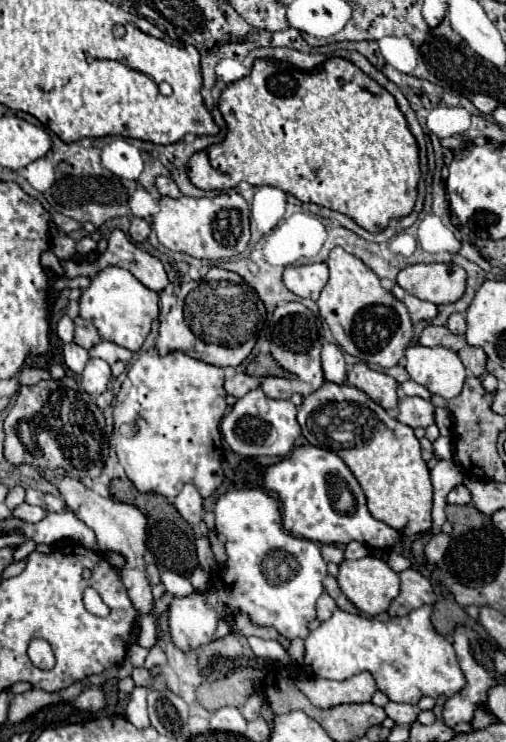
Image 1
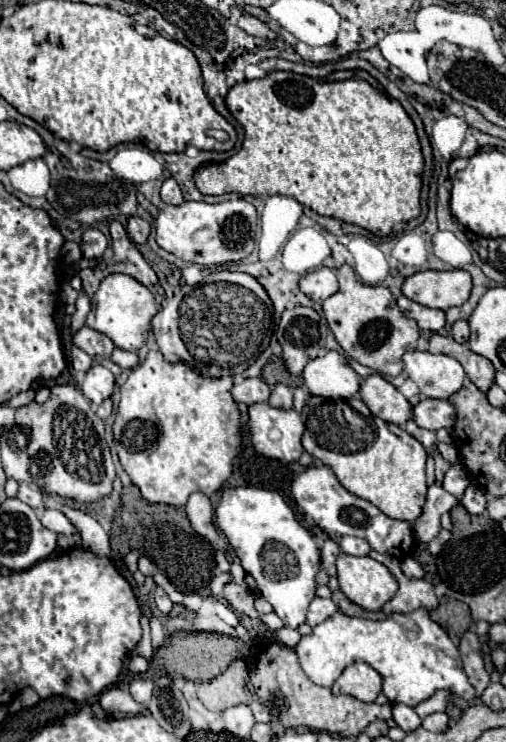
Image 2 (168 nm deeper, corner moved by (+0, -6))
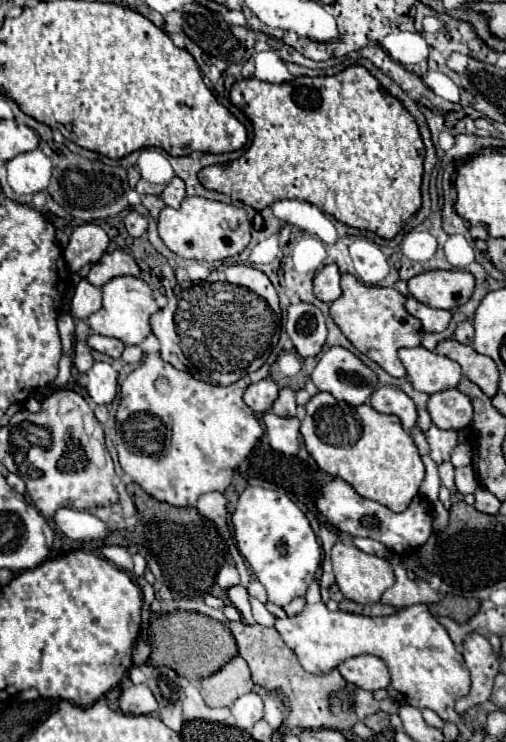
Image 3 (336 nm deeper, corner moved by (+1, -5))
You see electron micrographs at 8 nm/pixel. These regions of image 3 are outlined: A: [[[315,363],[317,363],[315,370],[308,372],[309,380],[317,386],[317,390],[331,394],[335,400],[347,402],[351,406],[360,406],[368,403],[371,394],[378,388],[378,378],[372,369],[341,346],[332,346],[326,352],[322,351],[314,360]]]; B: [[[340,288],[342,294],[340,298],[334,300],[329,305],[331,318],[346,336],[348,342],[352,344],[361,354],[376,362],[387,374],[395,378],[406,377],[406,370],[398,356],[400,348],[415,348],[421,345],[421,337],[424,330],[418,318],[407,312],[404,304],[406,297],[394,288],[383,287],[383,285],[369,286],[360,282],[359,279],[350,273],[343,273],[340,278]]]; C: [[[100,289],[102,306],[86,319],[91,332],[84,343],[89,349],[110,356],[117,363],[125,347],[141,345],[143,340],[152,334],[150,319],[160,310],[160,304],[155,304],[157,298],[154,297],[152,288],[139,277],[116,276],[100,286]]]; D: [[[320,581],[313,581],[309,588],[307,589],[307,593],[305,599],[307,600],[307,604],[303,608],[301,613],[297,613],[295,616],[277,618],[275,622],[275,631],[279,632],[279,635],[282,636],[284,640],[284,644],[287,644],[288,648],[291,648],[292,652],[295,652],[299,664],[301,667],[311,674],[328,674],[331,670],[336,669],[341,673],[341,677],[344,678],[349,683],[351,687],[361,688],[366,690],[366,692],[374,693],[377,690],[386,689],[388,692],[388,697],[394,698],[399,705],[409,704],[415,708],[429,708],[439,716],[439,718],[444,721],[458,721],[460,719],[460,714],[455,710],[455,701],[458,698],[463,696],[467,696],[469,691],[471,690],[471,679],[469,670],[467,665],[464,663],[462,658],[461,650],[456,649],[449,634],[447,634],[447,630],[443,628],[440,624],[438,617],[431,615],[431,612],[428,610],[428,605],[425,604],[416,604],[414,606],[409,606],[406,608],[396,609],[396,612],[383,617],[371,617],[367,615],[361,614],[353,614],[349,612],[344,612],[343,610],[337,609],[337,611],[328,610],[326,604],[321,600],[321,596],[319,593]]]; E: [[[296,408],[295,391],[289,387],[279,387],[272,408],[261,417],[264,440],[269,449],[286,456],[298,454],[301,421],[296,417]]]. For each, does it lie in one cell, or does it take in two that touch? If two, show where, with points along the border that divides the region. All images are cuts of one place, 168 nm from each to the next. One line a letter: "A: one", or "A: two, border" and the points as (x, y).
A: one
B: one
C: two, border (91, 331), (116, 337), (126, 346)
D: two, border (336, 669), (348, 657), (363, 653), (376, 655), (389, 672), (386, 689)
E: two, border (270, 409), (278, 415), (295, 416)

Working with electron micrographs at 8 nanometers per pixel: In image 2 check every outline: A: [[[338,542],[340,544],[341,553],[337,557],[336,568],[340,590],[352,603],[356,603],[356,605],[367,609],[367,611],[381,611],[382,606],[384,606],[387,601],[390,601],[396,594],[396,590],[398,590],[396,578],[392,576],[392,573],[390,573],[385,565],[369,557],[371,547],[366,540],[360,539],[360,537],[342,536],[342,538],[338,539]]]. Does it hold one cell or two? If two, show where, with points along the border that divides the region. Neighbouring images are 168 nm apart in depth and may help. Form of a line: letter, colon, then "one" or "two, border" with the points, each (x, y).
A: two, border (341, 552), (355, 555), (368, 556)

